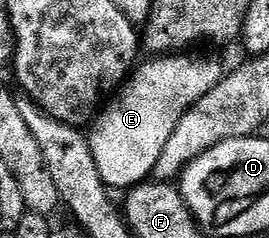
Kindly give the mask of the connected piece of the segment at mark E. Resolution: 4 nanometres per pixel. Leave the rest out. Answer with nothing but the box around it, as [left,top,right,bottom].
[89,55,224,191]

